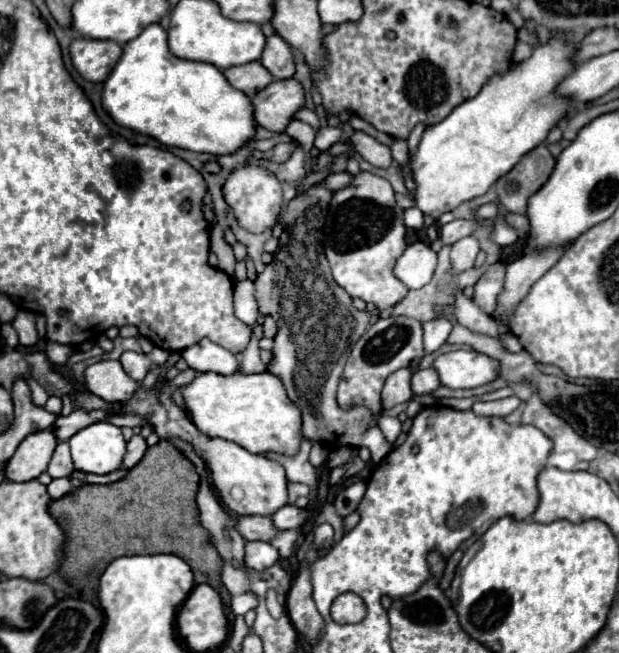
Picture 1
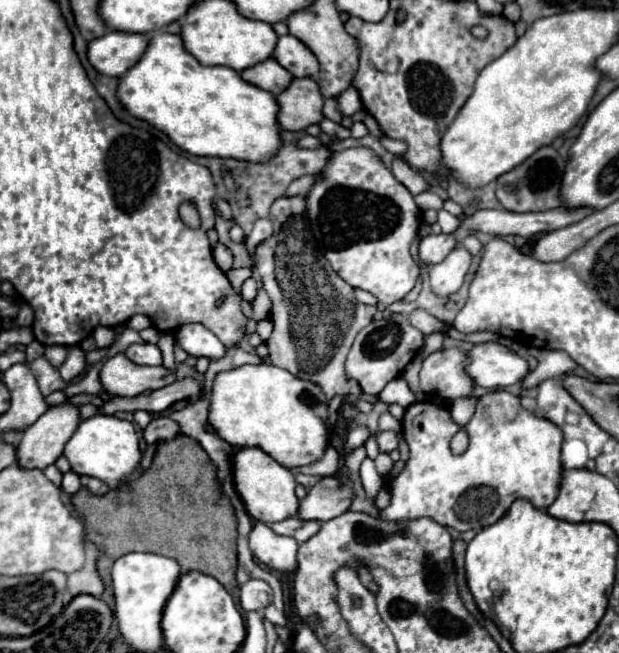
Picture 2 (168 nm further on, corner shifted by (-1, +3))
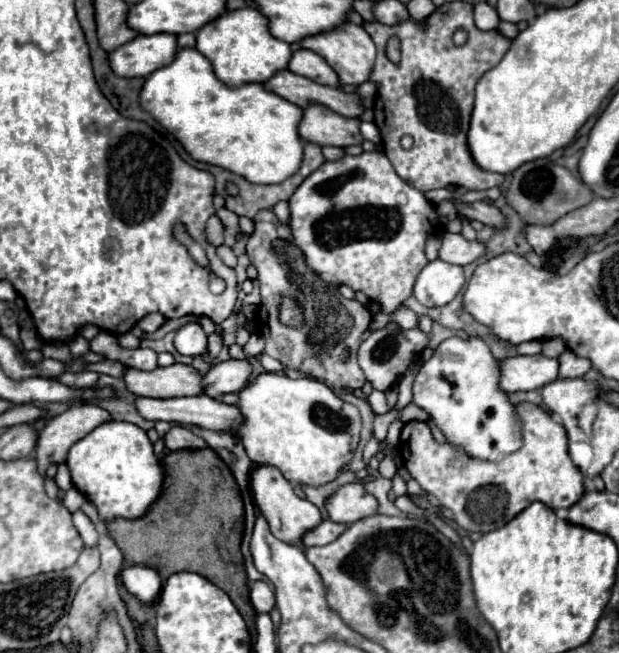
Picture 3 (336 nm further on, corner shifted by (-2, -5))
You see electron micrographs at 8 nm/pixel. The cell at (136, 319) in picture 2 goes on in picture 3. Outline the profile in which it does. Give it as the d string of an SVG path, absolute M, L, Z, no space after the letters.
M150 313L150 315L146 315L144 319L140 319L136 327L140 327L144 333L154 333L164 321L166 321L164 315L160 315L160 313Z

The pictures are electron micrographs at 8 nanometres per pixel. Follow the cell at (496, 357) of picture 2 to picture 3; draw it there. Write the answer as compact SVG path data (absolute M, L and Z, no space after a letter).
M544 355L506 357L498 361L500 389L506 393L540 389L558 377L558 361Z

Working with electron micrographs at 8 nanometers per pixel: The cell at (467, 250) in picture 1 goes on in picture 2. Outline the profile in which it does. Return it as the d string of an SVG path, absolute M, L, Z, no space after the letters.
M457 245L441 263L427 265L425 269L429 275L431 291L437 297L447 297L455 293L463 285L469 265L471 265L471 253L463 245Z

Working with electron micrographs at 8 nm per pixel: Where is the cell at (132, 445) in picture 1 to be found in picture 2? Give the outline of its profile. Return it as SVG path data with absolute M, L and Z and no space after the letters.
M155 417L147 429L143 431L143 437L147 443L155 443L155 441L167 441L179 435L179 423L173 421L171 417Z

